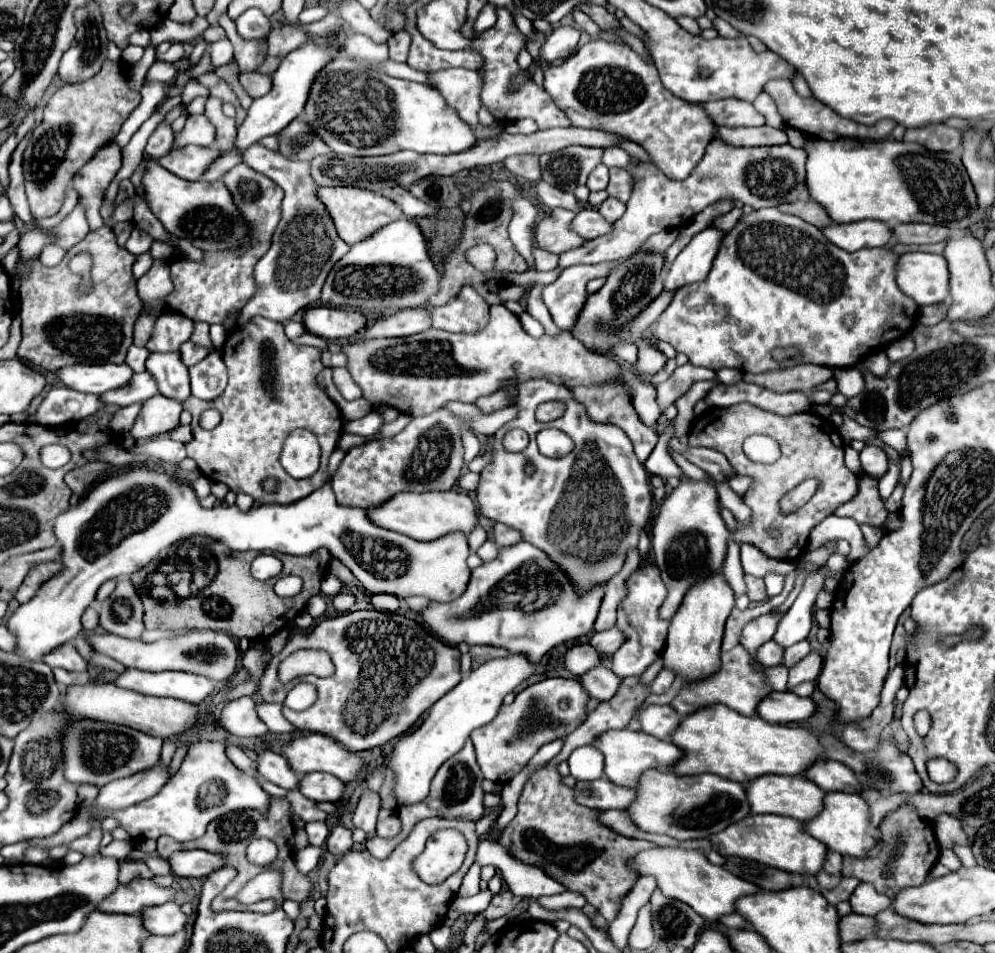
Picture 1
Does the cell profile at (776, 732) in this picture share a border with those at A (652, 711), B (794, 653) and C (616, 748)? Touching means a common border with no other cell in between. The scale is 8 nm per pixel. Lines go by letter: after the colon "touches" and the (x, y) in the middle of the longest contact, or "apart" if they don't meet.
A: touches (674, 729)
B: apart
C: touches (679, 749)

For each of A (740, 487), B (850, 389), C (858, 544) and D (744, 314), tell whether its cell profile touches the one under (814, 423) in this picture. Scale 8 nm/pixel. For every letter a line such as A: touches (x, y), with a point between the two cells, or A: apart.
A: touches (750, 478)
B: apart
C: touches (814, 527)
D: apart

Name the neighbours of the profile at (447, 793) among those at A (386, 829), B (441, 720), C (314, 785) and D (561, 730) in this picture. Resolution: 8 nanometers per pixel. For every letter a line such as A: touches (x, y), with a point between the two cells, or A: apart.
A: touches (399, 819)
B: touches (432, 779)
C: apart
D: touches (476, 759)

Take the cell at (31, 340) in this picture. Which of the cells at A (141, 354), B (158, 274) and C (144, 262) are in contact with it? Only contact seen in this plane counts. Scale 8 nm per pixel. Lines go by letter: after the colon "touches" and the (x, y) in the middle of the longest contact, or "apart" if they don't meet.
A: touches (127, 352)
B: touches (138, 293)
C: touches (132, 271)

